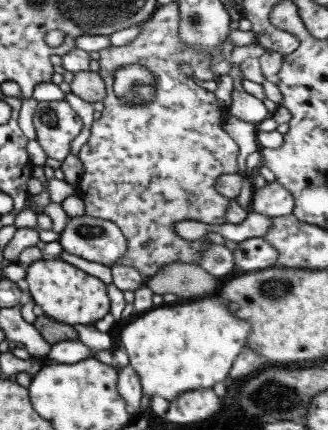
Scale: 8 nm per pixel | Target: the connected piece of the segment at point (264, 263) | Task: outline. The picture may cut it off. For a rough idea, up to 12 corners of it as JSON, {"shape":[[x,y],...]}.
{"shape":[[264,238],[247,239],[234,250],[244,272],[275,264],[277,250]]}

